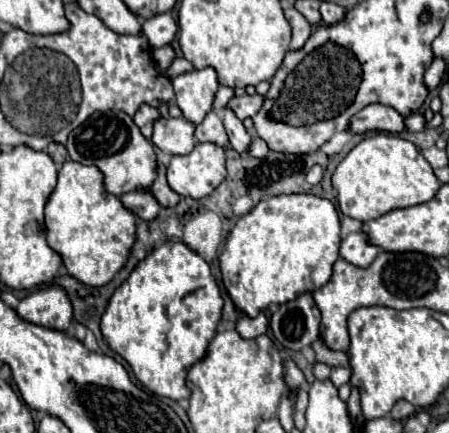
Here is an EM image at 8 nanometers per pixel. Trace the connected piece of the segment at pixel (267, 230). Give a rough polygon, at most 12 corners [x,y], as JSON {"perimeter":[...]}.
{"perimeter":[[276,195],[242,215],[220,271],[256,317],[332,277],[330,199]]}

